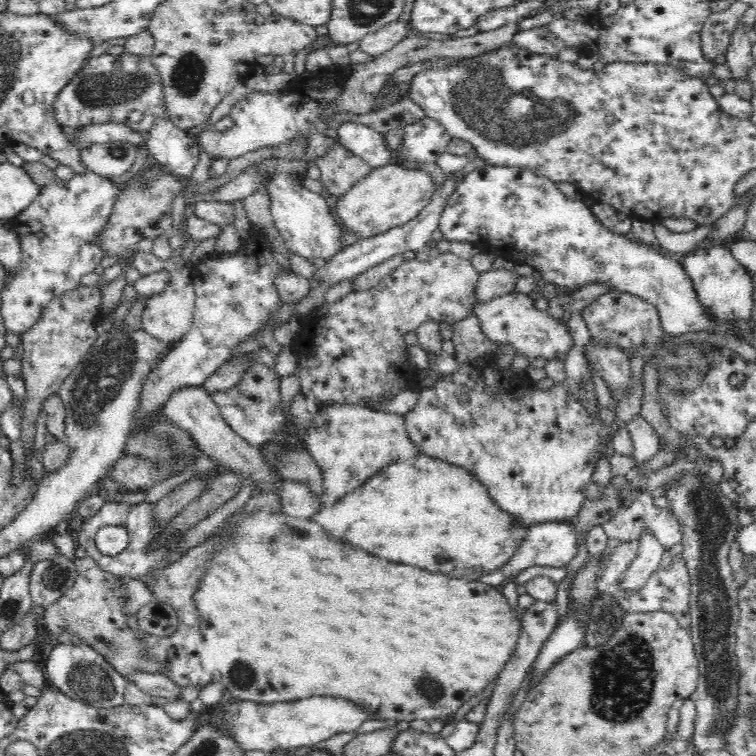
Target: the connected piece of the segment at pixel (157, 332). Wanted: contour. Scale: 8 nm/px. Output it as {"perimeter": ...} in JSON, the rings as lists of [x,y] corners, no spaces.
{"perimeter":[[[183,265],[180,269],[171,272],[170,275],[172,276],[172,282],[168,284],[168,288],[162,294],[147,297],[143,307],[140,309],[141,330],[165,343],[178,342],[185,336],[190,330],[195,307],[195,288],[193,287],[190,267]]]}

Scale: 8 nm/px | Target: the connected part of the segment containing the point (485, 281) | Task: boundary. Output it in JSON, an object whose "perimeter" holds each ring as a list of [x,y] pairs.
{"perimeter":[[[496,268],[481,273],[476,288],[476,302],[508,294],[516,289],[520,274],[516,269]]]}

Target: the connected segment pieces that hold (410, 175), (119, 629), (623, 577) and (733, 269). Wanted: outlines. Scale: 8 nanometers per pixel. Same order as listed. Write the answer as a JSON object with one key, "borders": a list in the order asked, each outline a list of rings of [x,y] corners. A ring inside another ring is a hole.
{"borders":[[[[390,162],[372,167],[364,178],[352,183],[341,195],[329,197],[334,206],[331,214],[343,232],[364,240],[414,220],[428,206],[435,191],[430,174],[420,168]]],[[[82,554],[73,560],[76,569],[76,580],[68,590],[65,590],[55,601],[48,606],[38,609],[41,630],[46,630],[56,636],[61,628],[66,628],[82,635],[100,655],[103,655],[112,666],[116,667],[124,676],[132,669],[144,671],[160,671],[159,665],[142,657],[142,650],[137,643],[136,633],[127,629],[125,620],[121,615],[120,607],[125,599],[127,586],[121,586],[115,575],[104,572],[96,563]]],[[[644,534],[640,538],[640,546],[634,560],[619,576],[617,582],[619,592],[627,596],[642,592],[655,573],[660,572],[662,556],[664,556],[664,547],[660,546],[651,536]]],[[[710,245],[688,251],[682,260],[682,266],[694,279],[700,301],[718,317],[748,318],[751,315],[754,300],[754,285],[749,270],[734,257],[730,245]]]]}

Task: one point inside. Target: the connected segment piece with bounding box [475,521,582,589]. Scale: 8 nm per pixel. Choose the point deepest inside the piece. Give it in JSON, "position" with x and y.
{"position":[552,544]}

